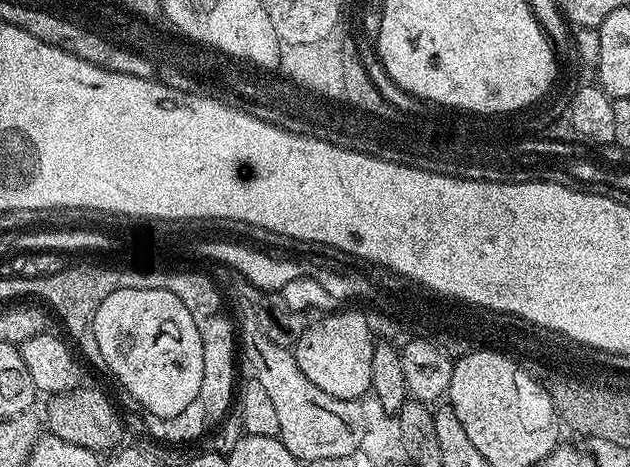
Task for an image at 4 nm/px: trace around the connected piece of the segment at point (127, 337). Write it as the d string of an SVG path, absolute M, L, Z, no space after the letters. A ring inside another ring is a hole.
M116 290L111 295L110 305L113 305L112 313L110 310L108 310L108 307L103 307L98 310L96 316L92 320L96 324L96 326L94 327L94 339L98 339L98 351L100 352L100 361L103 362L103 364L108 364L109 367L112 368L112 373L114 376L116 376L117 383L120 384L121 387L124 388L125 391L128 392L129 395L132 396L133 399L141 405L141 407L143 408L142 410L145 414L153 413L154 415L164 417L181 414L181 412L185 410L185 408L189 406L191 402L195 401L196 398L199 398L200 388L202 387L202 342L200 339L198 339L198 327L194 327L194 318L191 317L190 311L186 311L186 307L182 303L182 299L178 299L178 295L174 295L170 291L166 290Z

